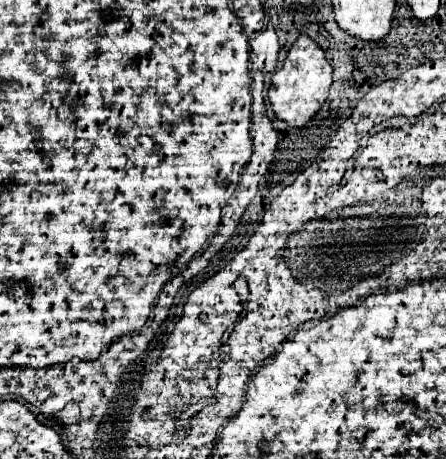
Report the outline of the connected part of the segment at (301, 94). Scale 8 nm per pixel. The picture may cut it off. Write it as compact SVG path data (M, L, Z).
M300 34L298 40L288 50L282 68L274 72L268 98L272 110L280 120L286 120L292 126L304 126L326 102L330 84L332 84L332 66L328 64L324 50L314 40L310 40L308 34Z

